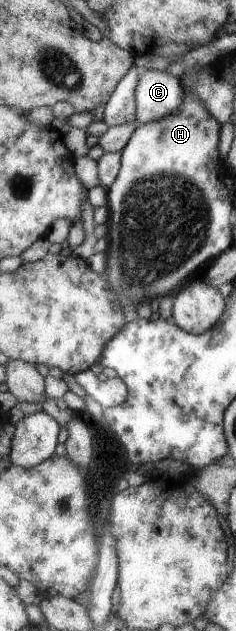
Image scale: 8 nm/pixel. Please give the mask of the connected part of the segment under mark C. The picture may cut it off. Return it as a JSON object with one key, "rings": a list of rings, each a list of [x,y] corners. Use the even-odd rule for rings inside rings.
{"rings":[[[146,63],[135,89],[136,121],[145,124],[177,112],[183,93],[179,78],[166,70],[153,70]]]}

